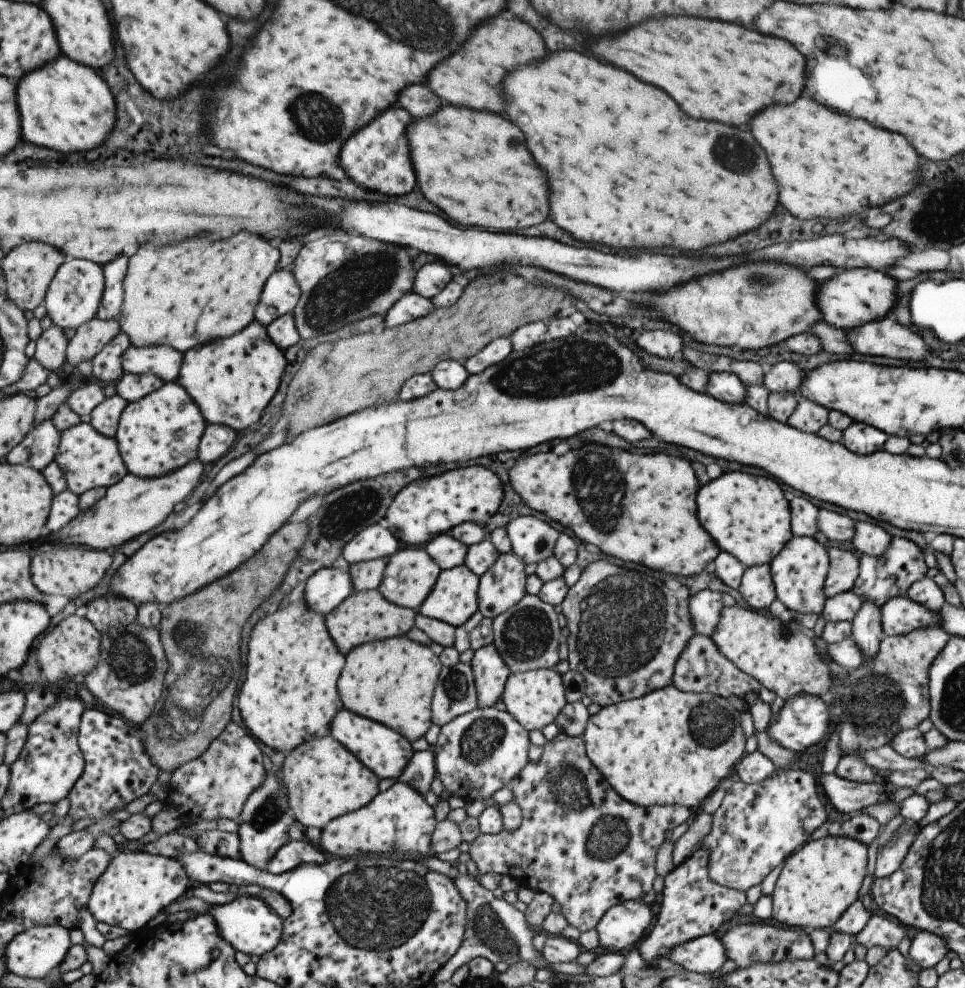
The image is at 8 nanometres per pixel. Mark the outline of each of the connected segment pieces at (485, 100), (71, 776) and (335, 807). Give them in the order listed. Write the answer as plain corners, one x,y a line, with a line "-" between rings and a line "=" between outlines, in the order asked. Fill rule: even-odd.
495,16
479,24
461,50
437,64
437,68
429,74
427,84
436,96
447,103
486,112
501,112
505,104
500,87
503,76
517,66
541,60
545,54
545,45
532,28
517,18
507,20
=
57,698
31,724
27,726
26,739
12,768
12,784
1,802
2,818
28,810
39,802
52,804
67,796
80,778
84,760
79,747
80,716
85,704
78,699
=
329,736
300,744
284,754
282,764
286,803
301,828
321,830
330,820
365,806
379,792
379,779
352,752

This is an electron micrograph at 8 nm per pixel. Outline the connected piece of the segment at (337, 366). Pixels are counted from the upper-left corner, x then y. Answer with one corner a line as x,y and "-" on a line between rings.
497,270
497,272
491,272
487,276
477,278
473,284
467,284
465,292
449,308
434,308
428,315
414,321
393,328
385,327
381,334
359,333
344,339
312,346
306,352
305,358
294,372
294,376
290,378
281,405
282,415
287,416
284,442
289,442
291,438
306,430
325,424
325,420
333,422
349,412
369,408
369,404
379,404
387,398
393,398
397,394
401,382
405,382
413,374
433,370
438,362
452,360
463,364
488,342
499,337
509,337
516,328
527,324
527,322
541,320
547,324
553,318
551,312
557,310
561,298
563,298
563,292
555,294
551,289
531,286
531,284
523,282
521,278
515,278
507,270

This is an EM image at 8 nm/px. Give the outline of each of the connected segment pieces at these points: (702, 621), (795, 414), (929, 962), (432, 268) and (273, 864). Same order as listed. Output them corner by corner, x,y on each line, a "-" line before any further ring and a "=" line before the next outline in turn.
703,589
690,595
688,611
695,635
711,637
720,621
723,607
720,592
=
797,395
796,401
797,404
787,420
789,426
809,433
816,433
817,430
825,426
828,409
801,395
=
927,931
913,932
907,950
909,960
913,964
917,964
919,970
935,966
945,956
946,952
941,937
=
441,261
417,266
412,282
412,291
423,298
433,298
435,294
439,294
445,288
445,284
449,280
451,280
451,276
441,266
=
305,839
289,841
276,850
266,867
268,873
278,875
294,869
296,866
311,863
323,864
328,856
319,847

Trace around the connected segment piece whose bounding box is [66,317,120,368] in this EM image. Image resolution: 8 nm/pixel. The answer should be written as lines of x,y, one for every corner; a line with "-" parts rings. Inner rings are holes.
93,317
75,330
69,339
66,355
74,368
83,360
91,360
120,331
120,326
118,319
101,320

